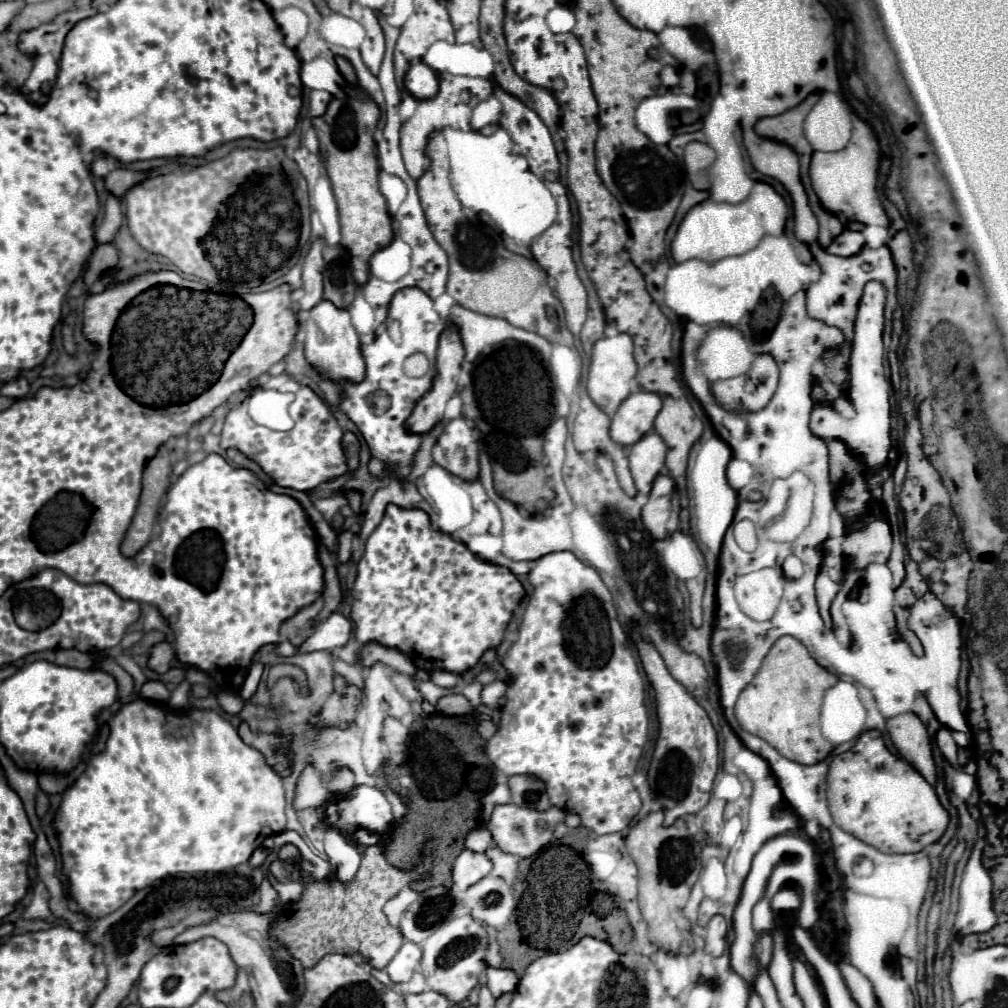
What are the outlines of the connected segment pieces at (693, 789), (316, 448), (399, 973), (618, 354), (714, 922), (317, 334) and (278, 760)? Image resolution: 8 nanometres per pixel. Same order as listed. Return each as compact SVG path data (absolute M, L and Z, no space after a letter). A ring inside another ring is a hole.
M636 631L632 637L638 645L642 667L656 691L658 723L660 735L648 769L648 781L654 797L660 801L664 811L664 825L672 825L678 817L688 813L698 813L710 799L710 789L718 773L718 741L706 711L696 703L696 699L670 677L662 657L656 653L652 643L640 639Z
M278 375L268 379L270 389L294 393L294 401L290 403L290 417L294 419L294 429L290 431L272 431L254 423L246 411L246 407L236 407L228 413L222 429L220 445L225 450L234 447L242 451L246 457L256 461L264 473L272 473L270 477L280 487L290 487L296 491L312 491L320 483L334 481L348 471L344 451L342 451L342 429L336 419L330 415L328 407L320 401L320 397L300 383L296 383L288 375Z
M404 943L400 947L400 951L396 953L396 957L392 959L390 967L386 967L384 971L386 971L386 975L390 977L392 983L404 983L416 971L420 957L422 957L422 953L414 943Z
M624 333L614 335L614 337L602 337L600 341L594 343L592 347L592 361L590 361L590 371L588 371L588 395L590 399L608 415L612 417L620 403L634 391L634 377L636 377L636 361L632 355L632 339Z
M714 915L710 923L706 925L706 953L718 957L726 949L726 933L728 933L728 923L722 915Z
M322 301L316 309L310 309L306 323L306 359L316 369L320 379L330 379L334 383L360 383L364 379L366 367L360 347L360 335L350 323L350 313L346 309L336 309L330 301Z
M246 723L238 729L240 737L254 749L258 749L270 767L274 767L282 777L288 777L294 763L294 753L290 749L292 735L282 735L278 731L274 733L252 733Z

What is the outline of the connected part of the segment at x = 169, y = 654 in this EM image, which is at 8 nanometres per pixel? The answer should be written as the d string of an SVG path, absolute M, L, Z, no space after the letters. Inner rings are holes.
M162 641L162 643L152 647L150 659L148 659L148 669L156 671L156 673L166 673L170 669L170 665L172 665L172 657L174 657L172 645Z

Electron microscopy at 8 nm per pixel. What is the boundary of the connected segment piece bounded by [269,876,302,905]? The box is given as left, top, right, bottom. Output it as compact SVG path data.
M269 876L269 879L270 885L278 891L280 901L282 901L284 905L300 899L300 893L302 893L302 883L300 883L300 881L286 881L286 883L278 883L278 881L274 881L272 876Z

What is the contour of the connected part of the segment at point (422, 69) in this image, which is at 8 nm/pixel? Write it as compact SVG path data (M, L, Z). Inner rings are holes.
M418 61L406 73L404 85L406 85L406 89L408 89L408 93L412 97L416 97L416 99L428 99L428 97L434 97L436 95L438 75L426 63Z

